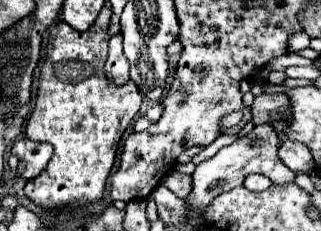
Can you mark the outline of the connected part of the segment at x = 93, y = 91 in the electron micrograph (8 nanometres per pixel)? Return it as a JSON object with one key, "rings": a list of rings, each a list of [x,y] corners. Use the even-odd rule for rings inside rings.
{"rings":[[[98,16],[98,20],[96,20],[86,32],[76,32],[76,30],[70,28],[66,22],[54,22],[54,24],[50,26],[50,30],[48,30],[48,48],[46,48],[46,54],[44,54],[44,64],[42,64],[42,68],[40,68],[36,106],[34,106],[34,110],[32,110],[30,118],[28,118],[28,126],[26,126],[26,136],[28,136],[30,140],[48,142],[48,144],[54,146],[54,158],[52,158],[50,164],[46,166],[46,172],[42,172],[38,178],[26,182],[26,186],[24,186],[24,194],[26,194],[36,206],[40,206],[42,210],[58,212],[58,210],[64,210],[64,208],[74,206],[74,204],[86,206],[86,204],[92,204],[92,202],[102,200],[102,196],[104,196],[104,186],[106,186],[106,180],[108,180],[108,174],[110,174],[110,170],[112,170],[112,166],[114,166],[118,142],[120,142],[124,130],[128,128],[128,124],[132,122],[132,118],[134,118],[134,116],[138,114],[138,110],[140,110],[142,98],[140,98],[140,92],[138,92],[138,88],[136,88],[134,82],[128,82],[126,86],[120,86],[120,88],[118,88],[118,86],[110,86],[108,80],[106,80],[106,76],[104,76],[104,64],[106,64],[106,52],[108,52],[108,38],[110,38],[110,36],[108,36],[108,32],[106,32],[106,26],[104,26],[104,28],[100,26],[100,16]]]}

